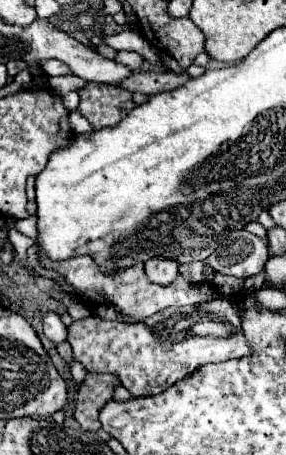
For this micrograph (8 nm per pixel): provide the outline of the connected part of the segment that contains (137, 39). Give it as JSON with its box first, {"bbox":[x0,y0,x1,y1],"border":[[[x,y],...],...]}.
{"bbox":[101,30,161,64],"border":[[[125,30],[125,32],[113,34],[113,36],[105,36],[101,42],[107,42],[107,44],[109,44],[111,48],[115,48],[115,50],[135,50],[135,52],[143,54],[143,58],[145,58],[147,62],[161,64],[161,58],[151,50],[151,46],[149,46],[137,32]]]}

